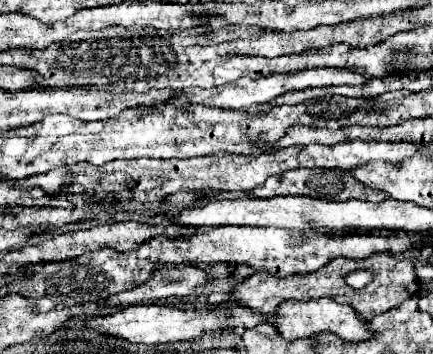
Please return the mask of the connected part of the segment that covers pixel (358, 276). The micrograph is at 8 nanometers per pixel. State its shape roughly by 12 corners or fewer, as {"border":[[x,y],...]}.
{"border":[[357,270],[347,276],[351,288],[371,282],[371,272]]}

